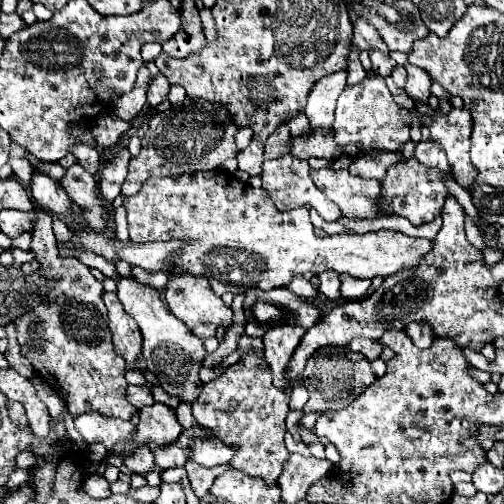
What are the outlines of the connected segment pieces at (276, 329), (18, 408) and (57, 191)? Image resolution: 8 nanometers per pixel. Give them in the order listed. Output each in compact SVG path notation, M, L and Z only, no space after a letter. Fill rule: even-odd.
M281 324L281 326L271 326L265 336L263 336L263 346L265 346L265 362L267 368L271 370L273 384L279 390L287 390L287 384L283 380L283 366L291 358L291 352L303 338L303 328L301 326L291 326L291 324Z
M7 400L7 410L9 410L9 418L19 426L29 426L29 420L27 420L27 414L25 414L25 408L23 404L17 404L15 400Z
M35 172L31 184L29 184L29 190L31 190L31 196L35 198L35 202L41 206L41 208L47 208L51 214L55 216L69 216L73 210L71 210L71 200L69 196L63 192L63 188L59 186L57 180L45 176L45 174L39 174Z

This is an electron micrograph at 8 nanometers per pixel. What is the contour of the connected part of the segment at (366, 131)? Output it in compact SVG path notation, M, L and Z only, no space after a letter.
M365 78L355 86L347 86L339 96L331 136L337 146L357 144L357 154L367 156L371 152L401 150L409 140L409 128L399 116L399 106L393 102L383 78Z

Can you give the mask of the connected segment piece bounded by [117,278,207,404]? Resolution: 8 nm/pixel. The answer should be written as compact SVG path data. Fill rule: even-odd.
M121 278L117 284L117 294L119 294L119 300L121 300L123 308L127 310L127 314L131 314L141 328L145 368L157 378L159 386L169 396L177 396L181 402L191 404L201 394L201 388L203 388L203 382L199 380L199 368L203 366L201 364L205 360L203 356L207 356L203 340L199 340L187 328L187 324L183 324L179 318L171 316L171 312L165 308L165 304L161 302L161 296L155 288L139 284L129 278Z

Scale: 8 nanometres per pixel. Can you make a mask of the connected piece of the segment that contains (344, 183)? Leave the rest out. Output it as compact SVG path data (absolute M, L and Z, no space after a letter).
M333 168L311 170L311 176L317 188L333 200L347 218L393 216L393 212L387 212L379 180L365 180L353 176L349 170Z

